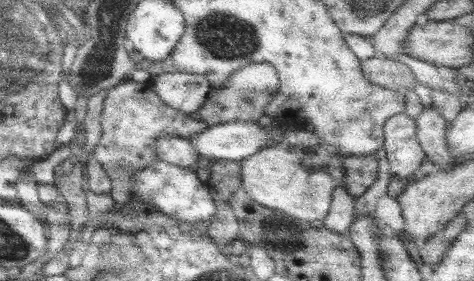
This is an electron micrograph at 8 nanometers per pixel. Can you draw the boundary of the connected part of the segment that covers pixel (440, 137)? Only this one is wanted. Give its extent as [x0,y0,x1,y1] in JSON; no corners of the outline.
[415,107,457,170]

